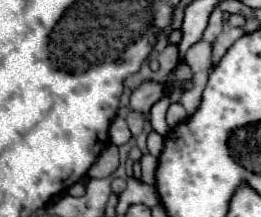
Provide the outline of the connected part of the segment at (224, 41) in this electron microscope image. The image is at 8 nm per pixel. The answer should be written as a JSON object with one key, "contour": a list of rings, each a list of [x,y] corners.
{"contour":[[[225,25],[225,29],[223,29],[223,33],[217,37],[217,41],[215,41],[215,47],[213,47],[213,65],[217,65],[219,63],[219,59],[223,57],[223,53],[239,39],[239,37],[243,37],[245,35],[245,31],[243,29],[239,29],[239,27],[231,27],[231,25]]]}

